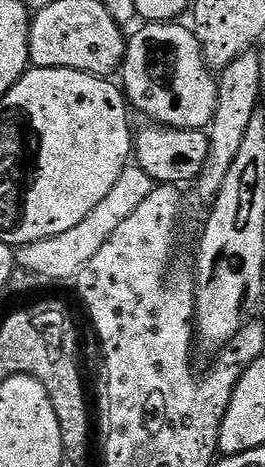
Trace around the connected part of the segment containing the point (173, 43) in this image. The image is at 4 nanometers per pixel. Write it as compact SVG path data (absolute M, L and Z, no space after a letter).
M181 22L148 23L129 36L120 83L129 106L164 127L209 128L218 104L218 81L202 55L202 42Z

